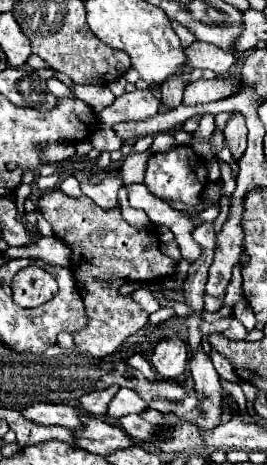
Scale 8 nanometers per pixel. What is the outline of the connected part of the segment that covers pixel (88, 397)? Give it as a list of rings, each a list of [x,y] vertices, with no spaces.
[[[109,386],[107,390],[93,390],[91,394],[83,394],[83,398],[79,398],[79,406],[93,416],[101,416],[107,412],[107,402],[115,392],[115,386]]]

